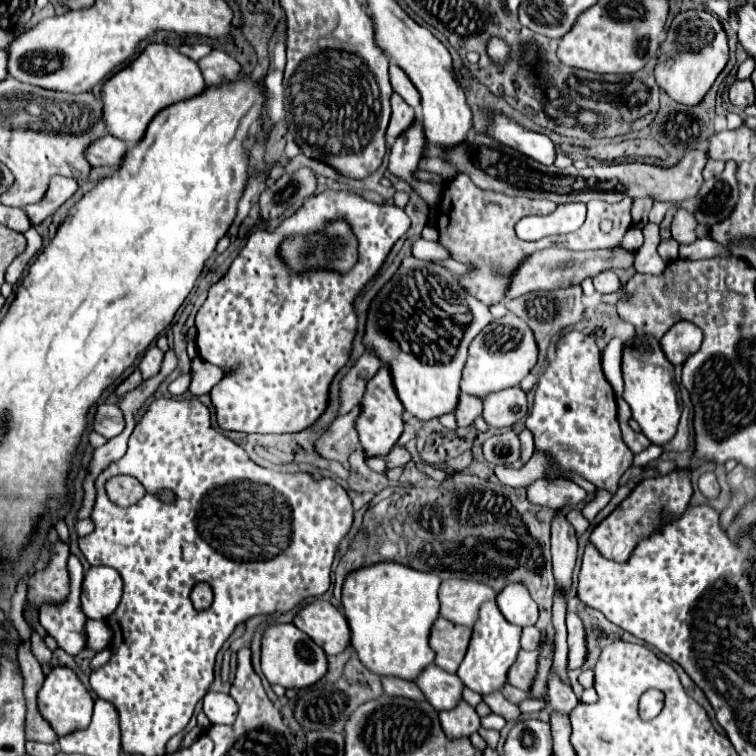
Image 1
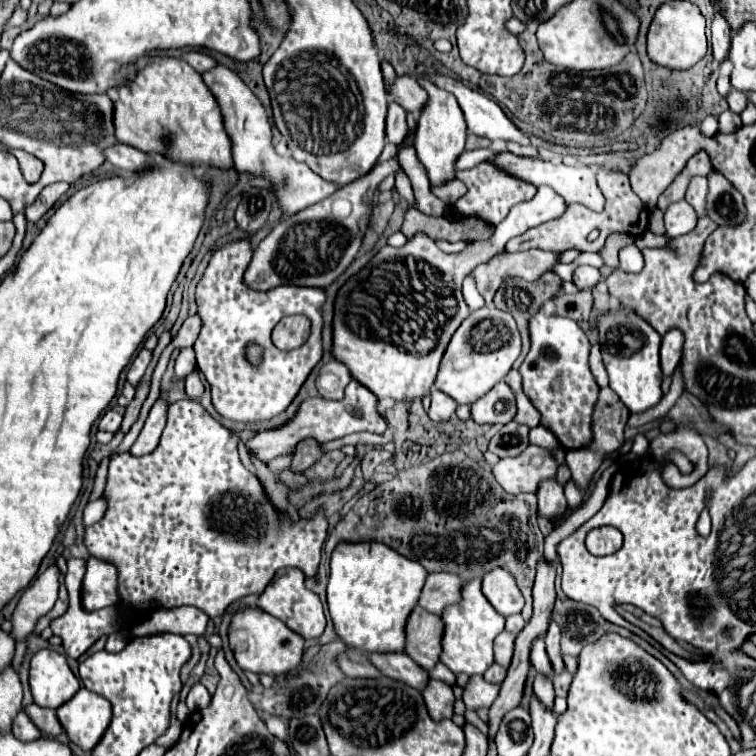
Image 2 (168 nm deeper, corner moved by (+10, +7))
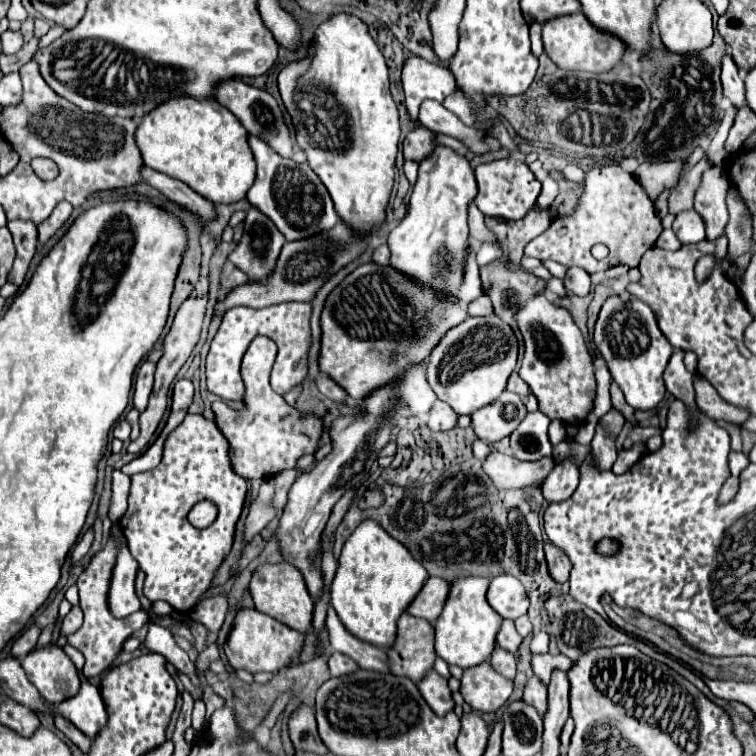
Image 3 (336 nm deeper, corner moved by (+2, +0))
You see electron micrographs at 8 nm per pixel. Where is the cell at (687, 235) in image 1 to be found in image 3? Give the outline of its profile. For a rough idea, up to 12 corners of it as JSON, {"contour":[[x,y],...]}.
{"contour":[[696,210],[680,212],[672,224],[682,244],[706,238]]}

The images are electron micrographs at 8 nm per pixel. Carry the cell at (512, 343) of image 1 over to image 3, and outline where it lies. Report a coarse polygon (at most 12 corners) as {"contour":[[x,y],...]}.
{"contour":[[496,314],[466,318],[428,360],[456,414],[502,394],[518,340]]}

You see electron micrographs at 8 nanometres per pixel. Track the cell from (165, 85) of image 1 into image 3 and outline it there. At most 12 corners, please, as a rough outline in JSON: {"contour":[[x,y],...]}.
{"contour":[[214,98],[142,116],[146,166],[230,204],[254,182],[246,128]]}

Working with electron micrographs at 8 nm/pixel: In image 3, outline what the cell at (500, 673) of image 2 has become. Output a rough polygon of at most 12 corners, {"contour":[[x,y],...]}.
{"contour":[[496,646],[490,664],[498,674],[514,680],[514,654]]}

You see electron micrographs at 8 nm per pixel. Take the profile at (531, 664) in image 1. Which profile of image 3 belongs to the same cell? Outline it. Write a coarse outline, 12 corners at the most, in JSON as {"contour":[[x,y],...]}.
{"contour":[[502,622],[496,642],[506,652],[518,650],[522,636],[514,622]]}

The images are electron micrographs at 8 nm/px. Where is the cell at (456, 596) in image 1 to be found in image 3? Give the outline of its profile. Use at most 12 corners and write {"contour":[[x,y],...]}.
{"contour":[[428,578],[408,614],[436,622],[450,582]]}

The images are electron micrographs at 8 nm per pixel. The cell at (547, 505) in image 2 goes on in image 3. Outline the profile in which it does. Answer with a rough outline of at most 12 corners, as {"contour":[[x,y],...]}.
{"contour":[[574,460],[558,462],[542,484],[548,504],[568,500],[578,488]]}

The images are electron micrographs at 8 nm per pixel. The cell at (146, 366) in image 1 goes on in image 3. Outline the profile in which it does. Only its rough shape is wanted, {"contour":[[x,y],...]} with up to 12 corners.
{"contour":[[144,362],[136,374],[134,406],[142,412],[154,384],[156,364]]}

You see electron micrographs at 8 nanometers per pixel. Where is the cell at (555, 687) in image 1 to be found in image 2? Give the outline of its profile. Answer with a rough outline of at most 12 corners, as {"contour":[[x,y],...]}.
{"contour":[[534,641],[530,665],[540,673],[552,673],[544,641]]}

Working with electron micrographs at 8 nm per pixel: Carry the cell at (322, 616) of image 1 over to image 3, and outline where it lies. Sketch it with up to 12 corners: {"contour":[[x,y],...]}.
{"contour":[[260,566],[250,580],[258,612],[302,634],[314,600],[302,572]]}

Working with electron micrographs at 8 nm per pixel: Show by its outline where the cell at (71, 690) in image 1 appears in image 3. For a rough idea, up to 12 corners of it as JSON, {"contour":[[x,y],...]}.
{"contour":[[36,648],[22,660],[50,704],[78,694],[78,670],[62,648]]}

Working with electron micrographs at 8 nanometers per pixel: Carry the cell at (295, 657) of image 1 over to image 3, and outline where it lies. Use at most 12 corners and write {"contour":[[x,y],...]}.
{"contour":[[258,610],[238,612],[224,644],[234,670],[276,674],[304,636]]}

